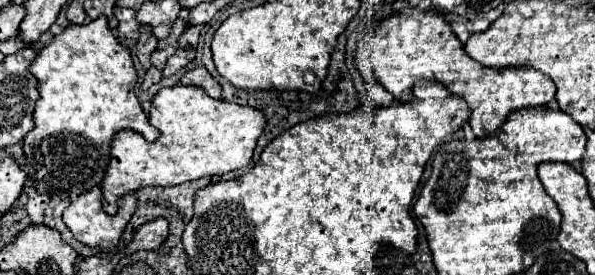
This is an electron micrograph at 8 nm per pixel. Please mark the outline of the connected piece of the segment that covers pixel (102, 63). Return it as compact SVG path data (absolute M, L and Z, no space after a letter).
M101 16L93 22L81 26L67 26L59 36L53 36L51 44L45 46L37 60L31 64L33 76L39 80L39 100L33 112L35 128L25 136L25 166L29 180L39 194L49 196L69 196L75 200L81 192L101 186L111 160L111 142L121 130L135 130L143 134L147 142L155 142L161 132L151 126L149 116L143 112L139 98L133 88L137 84L137 72L133 68L131 50L125 48L109 30L107 18Z

